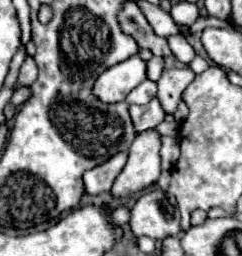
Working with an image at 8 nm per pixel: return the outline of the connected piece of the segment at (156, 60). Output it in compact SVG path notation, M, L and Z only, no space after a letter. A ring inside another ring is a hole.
M151 57L147 61L147 77L151 81L157 81L161 77L161 71L163 71L163 59L161 57Z

